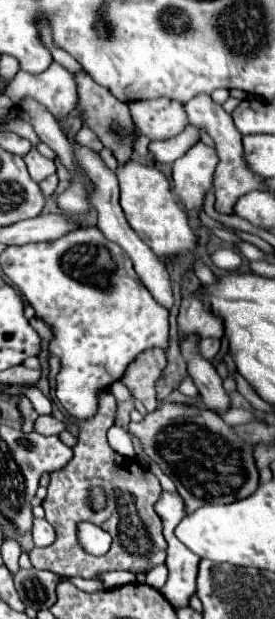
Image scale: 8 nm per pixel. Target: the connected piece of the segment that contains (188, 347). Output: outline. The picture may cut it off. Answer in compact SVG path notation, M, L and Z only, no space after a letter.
M182 341L182 357L188 365L188 375L194 379L200 397L206 405L206 409L222 415L226 413L232 405L230 405L230 397L222 387L222 379L216 373L216 369L212 367L212 363L206 359L202 359L196 351L196 343L198 341Z

